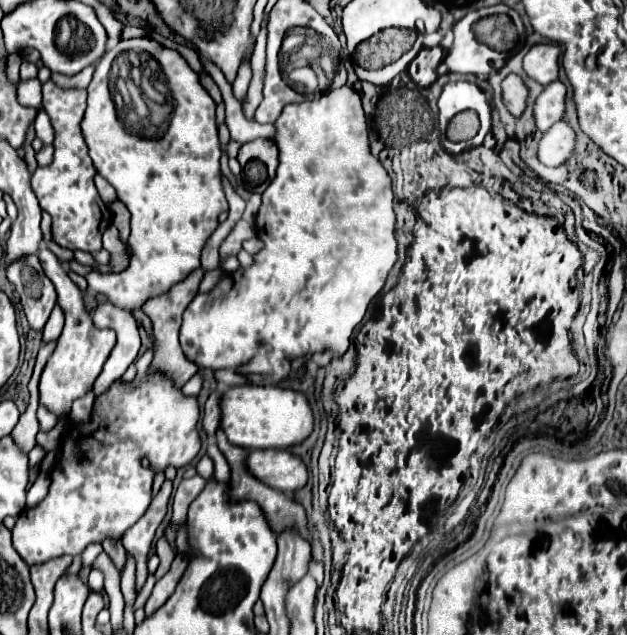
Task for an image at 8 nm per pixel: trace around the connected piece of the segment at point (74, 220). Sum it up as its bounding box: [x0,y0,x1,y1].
[32,79,112,253]

